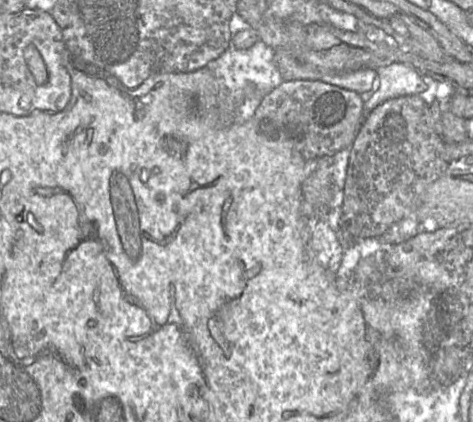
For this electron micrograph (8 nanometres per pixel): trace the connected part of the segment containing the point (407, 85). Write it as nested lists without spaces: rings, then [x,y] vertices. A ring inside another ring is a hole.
[[[391,64],[375,71],[379,78],[379,88],[364,102],[365,117],[389,99],[418,95],[430,105],[433,101],[447,101],[456,91],[452,85],[423,77],[415,69],[404,64]]]

